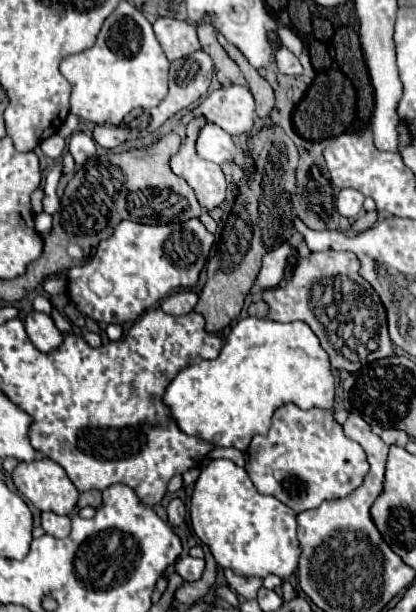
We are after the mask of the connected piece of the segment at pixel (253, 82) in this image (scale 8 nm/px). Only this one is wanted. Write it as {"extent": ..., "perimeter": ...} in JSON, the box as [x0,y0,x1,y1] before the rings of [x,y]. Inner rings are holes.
{"extent":[219,34,275,118],"perimeter":[[[219,34],[219,44],[227,50],[227,54],[239,64],[251,92],[253,92],[253,98],[257,102],[257,116],[259,118],[269,118],[271,116],[271,110],[273,110],[273,104],[275,104],[275,96],[273,96],[273,88],[269,86],[269,82],[247,62],[247,58],[241,54],[241,50],[237,46],[233,46],[231,42],[227,42],[223,38],[223,34]]]}

